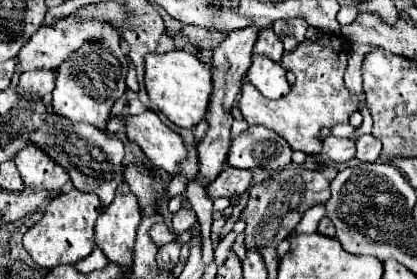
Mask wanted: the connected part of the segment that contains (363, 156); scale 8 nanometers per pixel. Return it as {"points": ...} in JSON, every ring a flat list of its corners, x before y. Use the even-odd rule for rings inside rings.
{"points":[[362,135,356,141,356,159,364,161,364,163,372,163,378,161,380,155,380,141,372,135]]}

